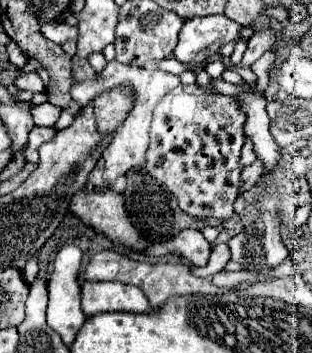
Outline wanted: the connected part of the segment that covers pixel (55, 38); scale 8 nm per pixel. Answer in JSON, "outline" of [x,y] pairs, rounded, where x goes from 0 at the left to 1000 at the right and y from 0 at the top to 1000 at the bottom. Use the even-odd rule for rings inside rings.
{"outline":[[[157,62],[157,68],[138,68],[131,85],[163,119],[183,119],[183,125],[202,125],[215,113],[240,113],[247,119],[247,108],[253,108],[247,74],[221,74],[208,62]]]}

